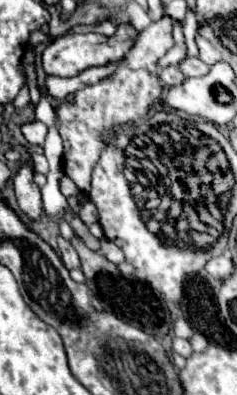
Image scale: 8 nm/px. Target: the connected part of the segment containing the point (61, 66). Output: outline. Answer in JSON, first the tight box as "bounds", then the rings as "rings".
{"bounds":[41,22,139,78],"rings":[[[121,22],[115,24],[115,34],[113,36],[105,36],[105,34],[95,34],[95,32],[87,32],[87,34],[67,34],[61,36],[57,40],[53,40],[47,50],[41,56],[43,62],[43,70],[49,76],[61,76],[61,78],[71,78],[87,68],[93,66],[105,66],[107,62],[115,62],[119,58],[123,58],[127,54],[127,50],[131,50],[131,46],[135,44],[135,38],[139,36],[139,32],[129,24],[129,22]]]}

